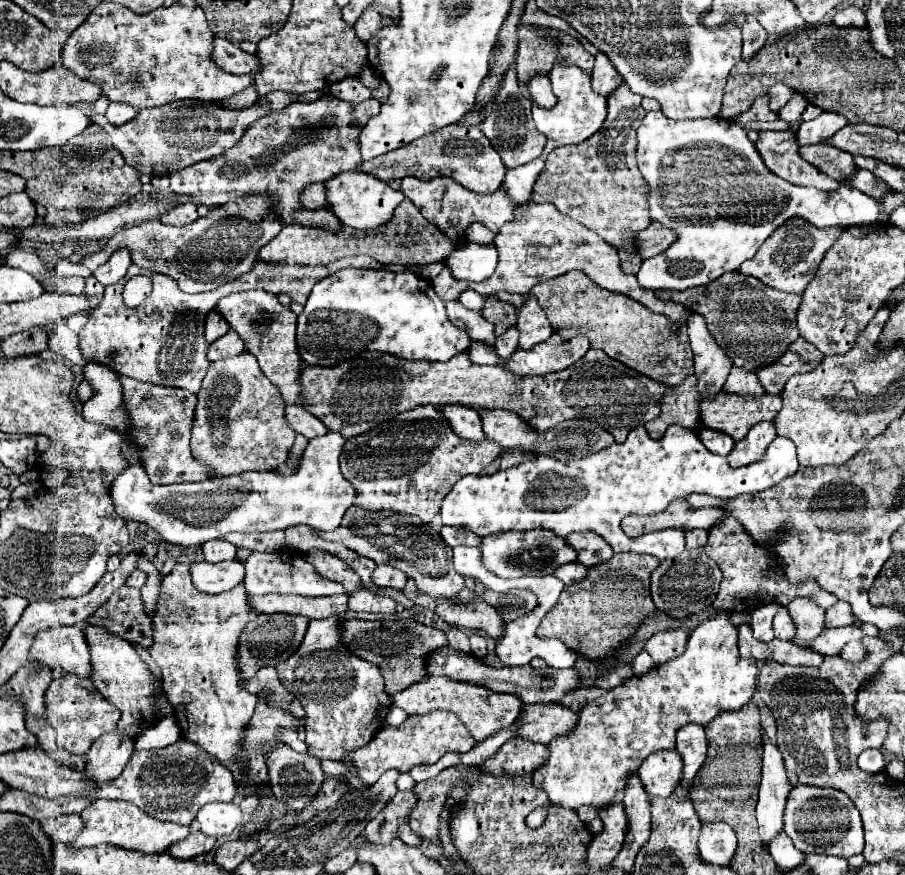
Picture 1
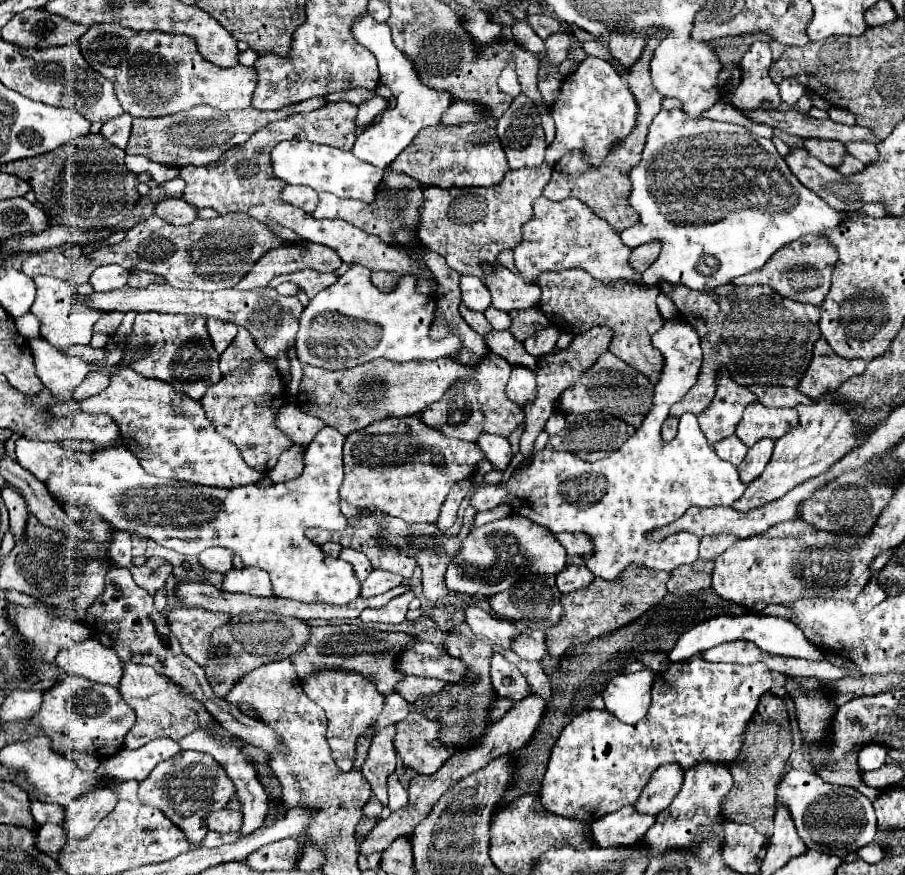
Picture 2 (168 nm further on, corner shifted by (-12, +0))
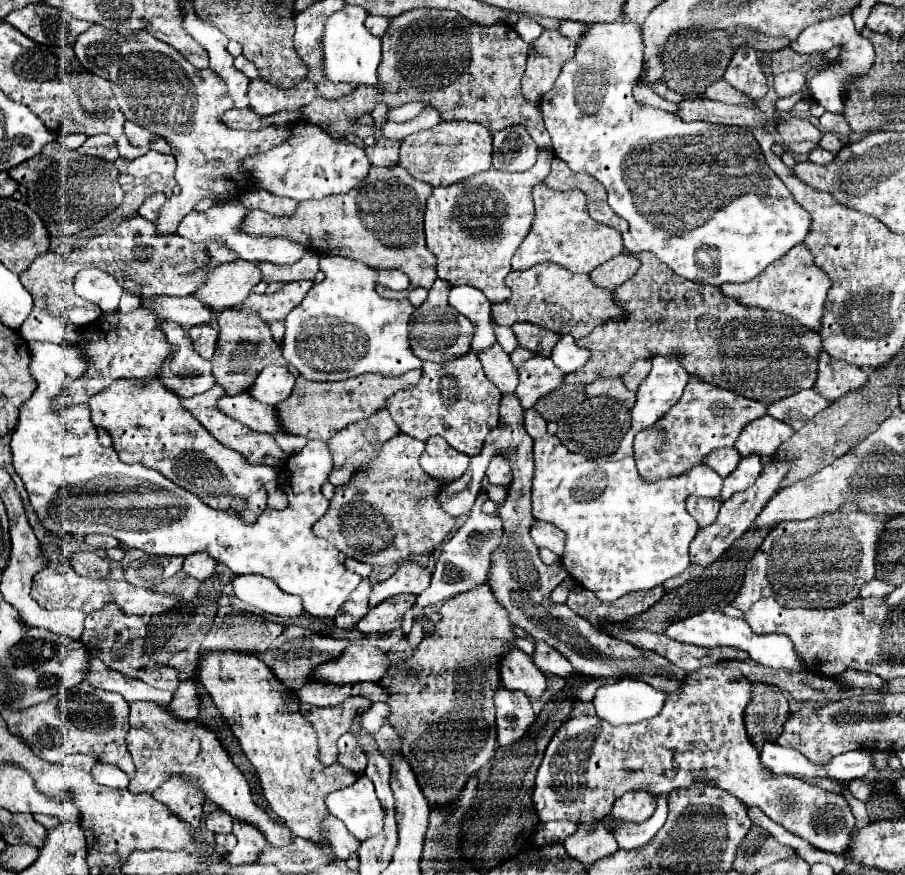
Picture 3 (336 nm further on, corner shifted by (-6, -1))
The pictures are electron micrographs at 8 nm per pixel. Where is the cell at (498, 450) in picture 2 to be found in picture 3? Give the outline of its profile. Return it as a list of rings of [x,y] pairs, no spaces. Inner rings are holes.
[[[491,459],[489,467],[487,467],[487,479],[491,485],[507,487],[511,483],[509,463],[505,463],[505,459]]]

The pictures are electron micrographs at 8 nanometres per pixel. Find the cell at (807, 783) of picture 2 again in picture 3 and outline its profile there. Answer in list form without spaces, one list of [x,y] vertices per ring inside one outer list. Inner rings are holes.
[[[701,667],[685,679],[685,687],[679,695],[669,695],[661,715],[637,723],[637,725],[621,725],[613,727],[597,717],[575,717],[565,721],[551,743],[547,745],[545,757],[539,765],[535,791],[533,791],[533,807],[541,821],[557,821],[567,819],[573,823],[597,823],[609,815],[617,797],[627,791],[647,791],[651,795],[667,795],[673,789],[689,787],[697,775],[705,775],[709,779],[717,779],[717,785],[727,793],[741,799],[747,807],[761,807],[767,817],[775,823],[783,825],[787,831],[797,833],[801,839],[809,841],[813,847],[821,851],[841,853],[841,845],[833,837],[835,831],[853,831],[855,817],[847,799],[841,793],[831,793],[821,787],[809,785],[803,779],[793,779],[783,775],[781,779],[765,779],[761,775],[757,763],[757,751],[747,739],[747,731],[743,725],[743,711],[751,701],[751,681],[743,677],[739,669],[725,667]]]

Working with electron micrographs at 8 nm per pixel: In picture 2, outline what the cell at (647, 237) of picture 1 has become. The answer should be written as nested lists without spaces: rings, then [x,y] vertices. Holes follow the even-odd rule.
[[[655,240],[655,242],[643,244],[631,252],[631,266],[635,266],[635,270],[639,272],[645,272],[657,260],[659,252],[661,252],[661,242]]]

